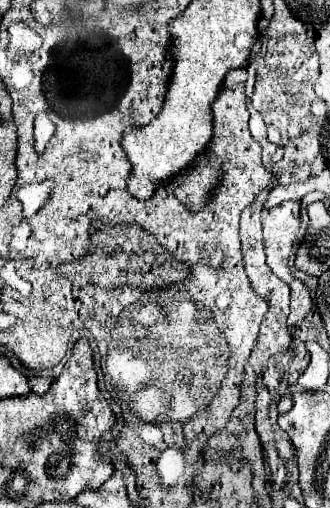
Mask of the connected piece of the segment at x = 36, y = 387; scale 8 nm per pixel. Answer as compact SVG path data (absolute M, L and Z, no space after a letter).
M42 376L30 378L30 388L32 388L32 392L36 392L36 394L44 394L44 392L50 388L50 384L52 384L52 378L42 378Z

